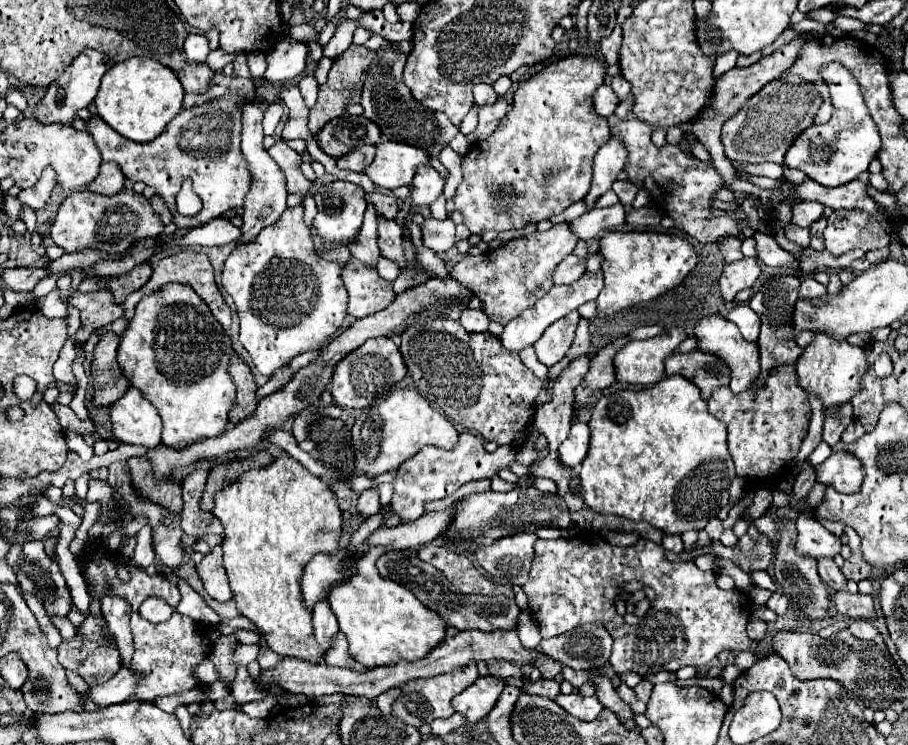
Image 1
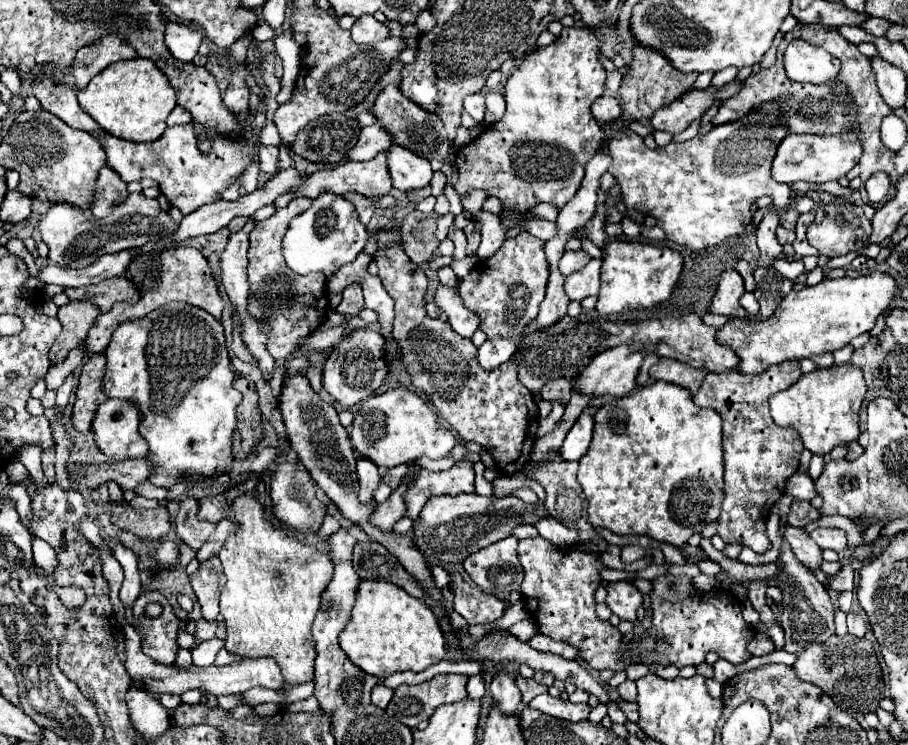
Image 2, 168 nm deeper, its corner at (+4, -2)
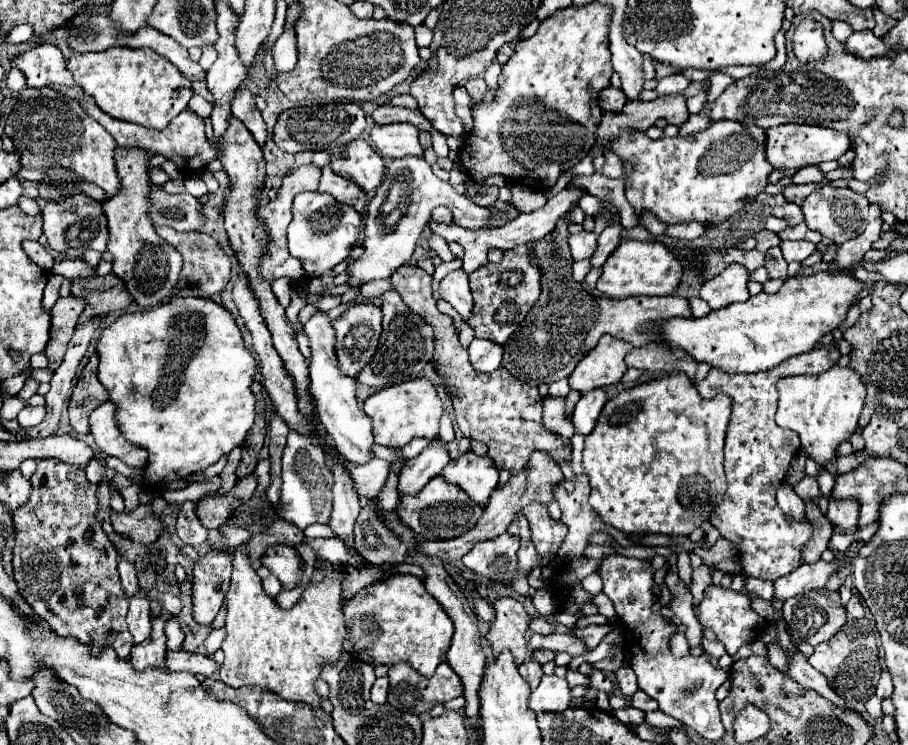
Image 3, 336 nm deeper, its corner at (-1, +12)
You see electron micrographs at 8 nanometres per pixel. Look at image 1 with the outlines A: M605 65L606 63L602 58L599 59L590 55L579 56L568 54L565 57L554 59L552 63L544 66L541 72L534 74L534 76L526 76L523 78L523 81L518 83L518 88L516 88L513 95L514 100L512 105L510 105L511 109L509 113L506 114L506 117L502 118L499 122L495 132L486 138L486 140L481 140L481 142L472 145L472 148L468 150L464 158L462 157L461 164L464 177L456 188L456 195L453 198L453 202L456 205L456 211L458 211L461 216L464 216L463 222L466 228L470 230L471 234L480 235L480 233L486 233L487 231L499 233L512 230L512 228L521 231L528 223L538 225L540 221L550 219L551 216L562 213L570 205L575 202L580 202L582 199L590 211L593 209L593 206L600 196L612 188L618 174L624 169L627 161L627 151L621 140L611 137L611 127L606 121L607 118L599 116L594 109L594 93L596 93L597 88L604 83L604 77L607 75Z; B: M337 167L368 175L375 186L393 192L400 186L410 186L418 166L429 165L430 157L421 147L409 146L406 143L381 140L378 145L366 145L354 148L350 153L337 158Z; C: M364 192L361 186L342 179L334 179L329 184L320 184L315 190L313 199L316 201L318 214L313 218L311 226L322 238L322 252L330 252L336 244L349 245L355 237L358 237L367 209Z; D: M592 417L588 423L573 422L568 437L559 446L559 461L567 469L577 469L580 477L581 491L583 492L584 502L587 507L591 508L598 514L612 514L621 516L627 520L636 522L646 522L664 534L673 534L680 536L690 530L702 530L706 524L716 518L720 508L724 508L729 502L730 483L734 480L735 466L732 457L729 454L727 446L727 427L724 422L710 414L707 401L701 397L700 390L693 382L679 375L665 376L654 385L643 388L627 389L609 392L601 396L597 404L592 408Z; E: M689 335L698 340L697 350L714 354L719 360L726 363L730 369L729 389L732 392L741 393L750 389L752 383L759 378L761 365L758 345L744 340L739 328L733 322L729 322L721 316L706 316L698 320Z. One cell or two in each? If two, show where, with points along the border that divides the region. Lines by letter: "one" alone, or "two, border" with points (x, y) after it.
A: two, border (610, 136), (593, 156), (589, 189), (582, 198)
B: two, border (377, 145), (373, 158), (363, 171)
C: one
D: two, border (587, 423), (590, 433), (588, 449), (578, 469)
E: one

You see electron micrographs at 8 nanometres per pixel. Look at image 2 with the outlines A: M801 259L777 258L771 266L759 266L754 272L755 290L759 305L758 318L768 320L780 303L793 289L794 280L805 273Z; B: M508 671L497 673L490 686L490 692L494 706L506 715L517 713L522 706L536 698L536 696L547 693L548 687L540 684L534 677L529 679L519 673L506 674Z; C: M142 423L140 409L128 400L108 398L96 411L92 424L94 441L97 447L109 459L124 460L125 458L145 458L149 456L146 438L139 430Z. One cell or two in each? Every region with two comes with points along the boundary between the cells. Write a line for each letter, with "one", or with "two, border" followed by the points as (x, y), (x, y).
A: two, border (771, 266), (782, 274), (793, 281)
B: two, border (515, 674), (514, 683), (520, 692), (523, 705)
C: one

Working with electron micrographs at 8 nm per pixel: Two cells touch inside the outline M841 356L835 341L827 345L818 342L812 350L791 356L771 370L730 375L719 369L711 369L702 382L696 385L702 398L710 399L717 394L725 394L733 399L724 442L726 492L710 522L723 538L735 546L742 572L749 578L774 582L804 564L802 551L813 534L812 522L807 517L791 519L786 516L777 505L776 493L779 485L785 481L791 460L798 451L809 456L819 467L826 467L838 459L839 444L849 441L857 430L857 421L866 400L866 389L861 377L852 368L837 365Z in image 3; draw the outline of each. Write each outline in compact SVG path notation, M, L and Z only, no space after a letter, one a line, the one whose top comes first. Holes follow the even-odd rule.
M835 341L827 345L818 342L812 350L791 356L771 370L730 375L719 369L711 369L702 382L696 385L702 398L710 399L717 394L725 394L733 399L724 442L726 492L710 522L723 538L735 546L742 572L749 578L774 582L798 570L804 564L803 548L813 534L812 522L807 517L791 519L777 505L777 489L785 481L793 456L800 451L798 434L780 428L776 423L778 380L826 372L837 365L841 356Z
M835 365L817 375L795 375L778 380L778 405L776 423L780 428L797 433L800 451L814 460L819 467L826 467L838 459L839 444L849 441L857 430L866 400L866 389L861 377L850 367Z

